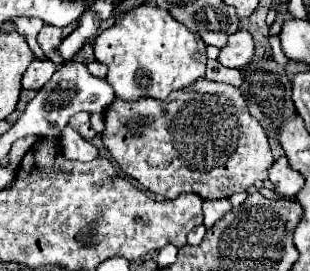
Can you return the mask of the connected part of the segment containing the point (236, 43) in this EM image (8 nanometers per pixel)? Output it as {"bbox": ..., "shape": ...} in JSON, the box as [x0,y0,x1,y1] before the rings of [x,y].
{"bbox":[219,30,253,68],"shape":[[[237,30],[229,36],[227,44],[219,52],[219,62],[227,68],[241,68],[253,58],[253,38],[245,30]]]}

